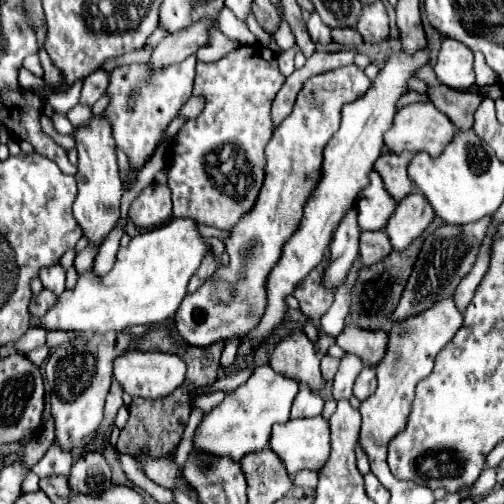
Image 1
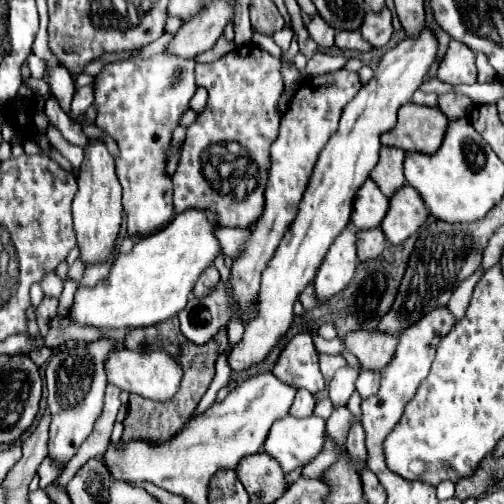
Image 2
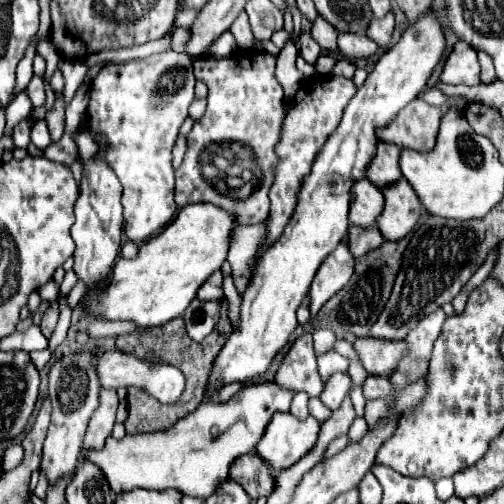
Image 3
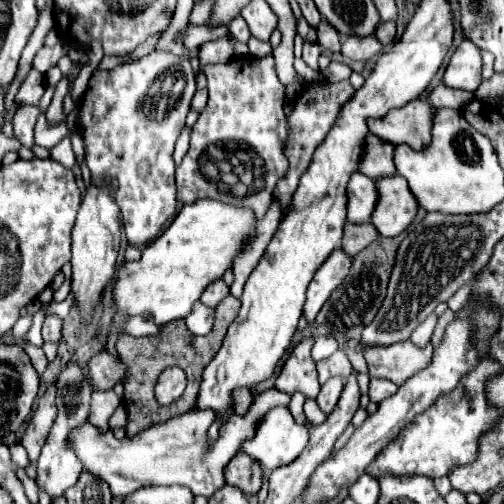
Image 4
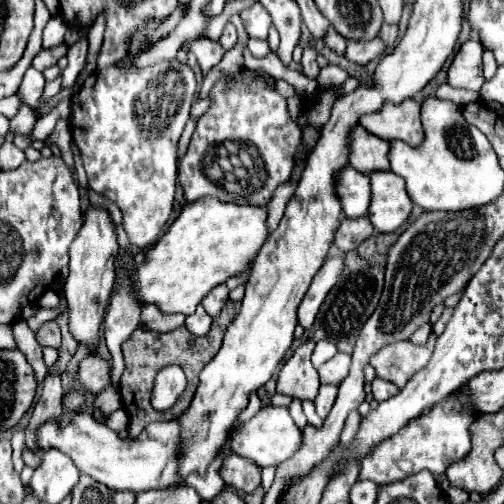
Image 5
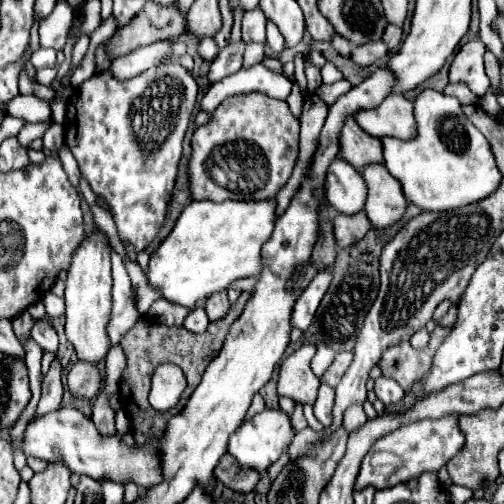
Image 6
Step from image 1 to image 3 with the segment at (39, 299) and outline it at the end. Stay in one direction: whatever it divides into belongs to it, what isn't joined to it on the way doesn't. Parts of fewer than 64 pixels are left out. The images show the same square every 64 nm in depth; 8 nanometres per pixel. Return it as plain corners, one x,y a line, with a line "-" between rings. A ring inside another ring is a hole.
52,300
50,306
46,308
44,316
42,316
42,322
40,322
40,330
42,330
42,334
44,334
46,338
52,336
52,332
54,332
54,328
56,328
56,322
58,322
58,302

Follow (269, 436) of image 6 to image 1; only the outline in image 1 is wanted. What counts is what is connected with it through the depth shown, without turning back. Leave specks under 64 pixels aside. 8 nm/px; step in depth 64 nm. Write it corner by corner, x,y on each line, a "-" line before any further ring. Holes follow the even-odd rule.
322,416
314,418
296,418
288,420
286,424
278,424
272,430
270,448
284,460
288,474
294,476
298,470
314,470
320,472
330,456
330,426
328,420

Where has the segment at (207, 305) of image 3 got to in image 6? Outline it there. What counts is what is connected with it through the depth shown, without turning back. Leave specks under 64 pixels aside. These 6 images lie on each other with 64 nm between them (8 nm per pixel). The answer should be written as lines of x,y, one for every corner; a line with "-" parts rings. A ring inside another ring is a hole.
194,308
188,314
188,318
184,320
184,328
190,330
190,332
194,332
194,334
202,334
208,328
208,324
210,324
210,320
208,320
204,308

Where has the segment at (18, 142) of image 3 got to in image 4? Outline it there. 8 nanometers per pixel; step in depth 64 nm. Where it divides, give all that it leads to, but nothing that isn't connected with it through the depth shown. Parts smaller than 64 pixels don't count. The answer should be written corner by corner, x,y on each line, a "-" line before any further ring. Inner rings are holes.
46,86
44,95
38,106
20,106
14,114
14,136
20,140
22,146
32,148
34,146
34,124
41,112
45,112
51,103
55,87

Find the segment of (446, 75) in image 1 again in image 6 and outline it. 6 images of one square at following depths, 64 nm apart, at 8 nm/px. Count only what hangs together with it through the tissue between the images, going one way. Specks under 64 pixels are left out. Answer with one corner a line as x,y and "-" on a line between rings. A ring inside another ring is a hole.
470,40
462,44
450,64
450,82
464,82
476,96
484,96
490,88
490,80
482,62
484,52
486,46
482,40

